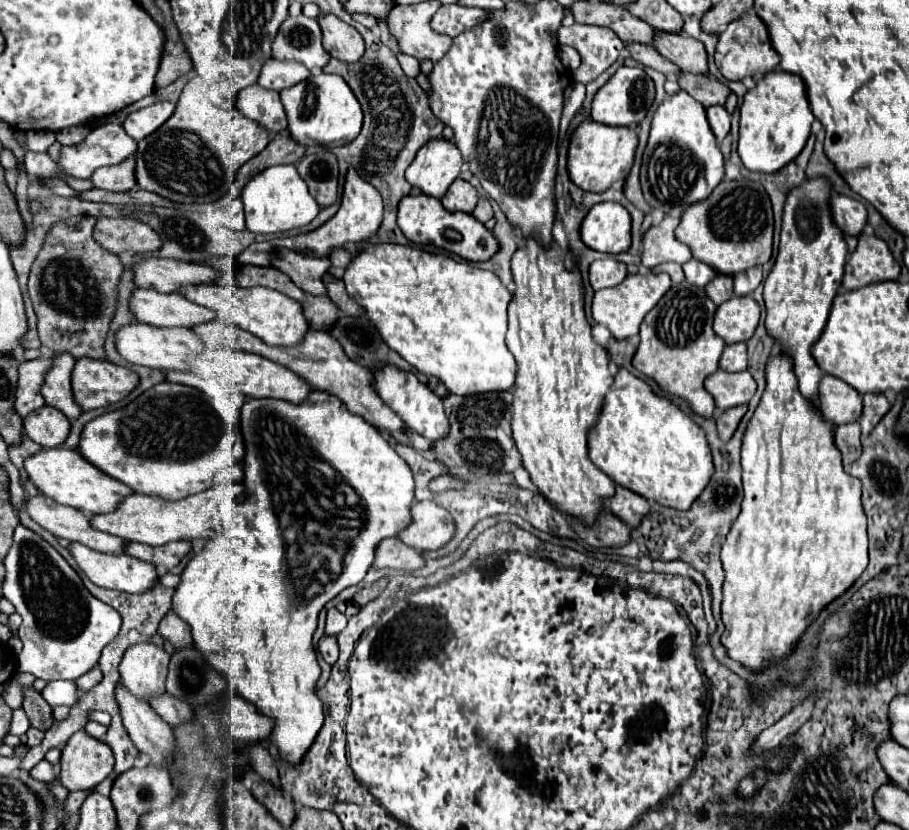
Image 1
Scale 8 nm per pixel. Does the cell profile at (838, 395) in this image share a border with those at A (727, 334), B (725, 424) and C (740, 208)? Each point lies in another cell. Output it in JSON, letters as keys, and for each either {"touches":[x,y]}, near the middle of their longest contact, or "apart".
{"A":"apart","B":"apart","C":"apart"}

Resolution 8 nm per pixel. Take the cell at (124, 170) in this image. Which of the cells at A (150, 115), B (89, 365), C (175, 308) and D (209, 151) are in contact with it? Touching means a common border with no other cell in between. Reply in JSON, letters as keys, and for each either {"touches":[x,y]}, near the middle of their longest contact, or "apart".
{"A":"apart","B":"apart","C":"apart","D":{"touches":[134,171]}}

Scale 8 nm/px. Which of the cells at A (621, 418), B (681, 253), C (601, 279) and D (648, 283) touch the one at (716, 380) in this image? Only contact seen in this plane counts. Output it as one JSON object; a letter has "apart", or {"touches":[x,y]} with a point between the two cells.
{"A":"apart","B":"apart","C":"apart","D":"apart"}

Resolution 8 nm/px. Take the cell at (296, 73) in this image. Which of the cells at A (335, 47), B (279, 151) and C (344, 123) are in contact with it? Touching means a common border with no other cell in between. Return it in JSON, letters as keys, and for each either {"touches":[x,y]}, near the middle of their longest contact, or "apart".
{"A":"apart","B":"apart","C":{"touches":[296,83]}}

